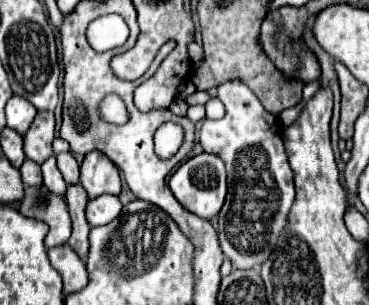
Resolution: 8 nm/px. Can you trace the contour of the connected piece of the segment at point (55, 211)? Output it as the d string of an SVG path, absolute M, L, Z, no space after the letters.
M45 185L25 187L25 195L21 199L19 211L25 217L43 221L49 225L49 233L45 237L45 247L59 247L71 237L71 219L65 197L57 193L49 193Z

